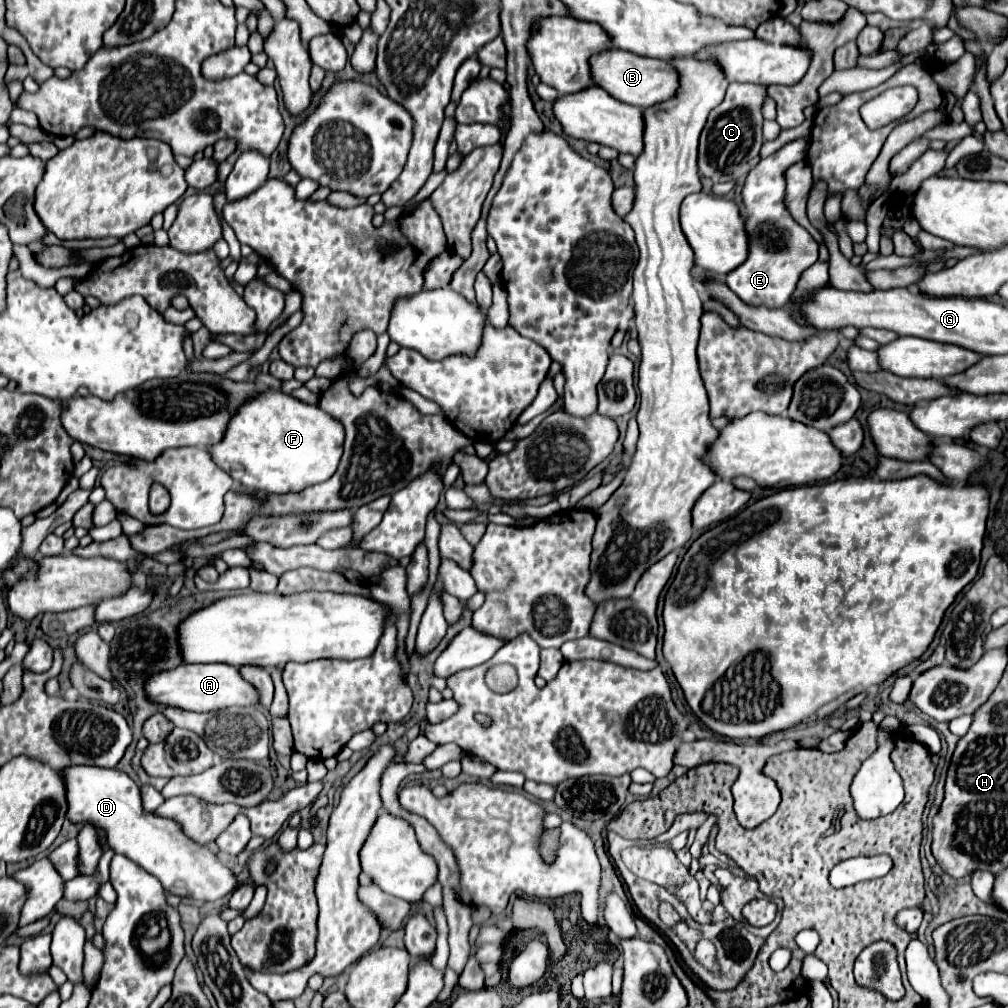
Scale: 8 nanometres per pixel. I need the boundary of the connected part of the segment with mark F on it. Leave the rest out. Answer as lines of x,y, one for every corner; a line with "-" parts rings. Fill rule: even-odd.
267,390
259,394
259,398
251,400
247,408
239,410
239,416
235,416
235,420
231,420
231,426
227,428
227,436
215,448
211,448
211,454
215,464
245,488
269,494
289,494
329,480
343,456
343,442
345,428
337,418
323,412
319,406
305,404
285,392

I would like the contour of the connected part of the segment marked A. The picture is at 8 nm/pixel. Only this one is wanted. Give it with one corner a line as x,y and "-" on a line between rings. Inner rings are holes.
185,664
171,672
159,672
147,682
147,696
161,704
171,704
189,712
213,712
231,706
253,706
259,704
259,690
243,680
239,670
231,664

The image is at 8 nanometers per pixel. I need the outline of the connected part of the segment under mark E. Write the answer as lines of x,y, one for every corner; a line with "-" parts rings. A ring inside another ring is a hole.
797,138
787,142
781,150
761,160
747,176
743,186
743,202
747,214
747,234
751,240
751,258
743,262
735,272
729,272
725,284
747,304
747,306
783,306
789,302
801,274
817,262
817,242
815,238
799,226
783,206
785,180
783,172
807,156
809,140

